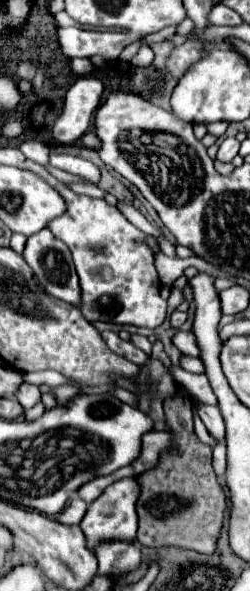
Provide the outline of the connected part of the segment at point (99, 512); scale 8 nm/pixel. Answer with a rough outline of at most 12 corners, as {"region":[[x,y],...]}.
{"region":[[121,479],[81,521],[87,547],[137,543],[137,479]]}

